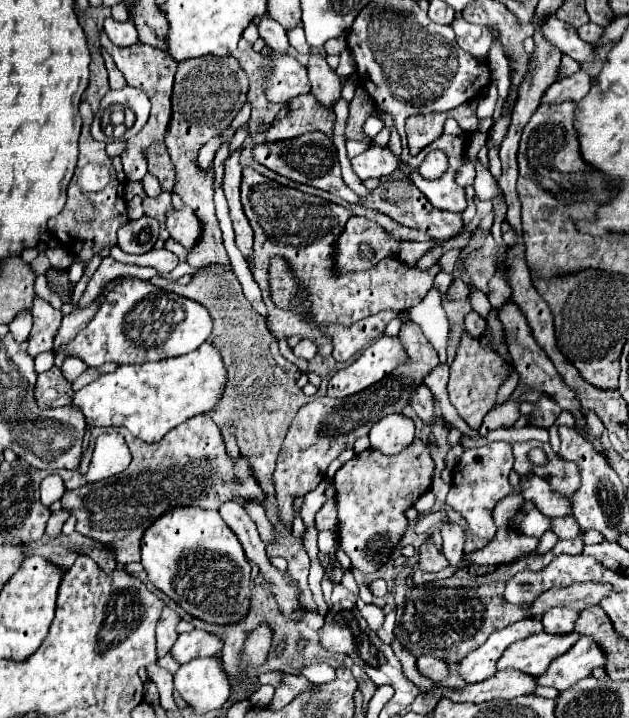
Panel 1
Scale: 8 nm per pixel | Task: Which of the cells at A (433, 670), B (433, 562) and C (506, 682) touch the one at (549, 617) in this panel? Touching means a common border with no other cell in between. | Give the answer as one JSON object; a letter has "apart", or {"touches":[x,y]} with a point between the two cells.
{"A":"apart","B":"apart","C":"apart"}

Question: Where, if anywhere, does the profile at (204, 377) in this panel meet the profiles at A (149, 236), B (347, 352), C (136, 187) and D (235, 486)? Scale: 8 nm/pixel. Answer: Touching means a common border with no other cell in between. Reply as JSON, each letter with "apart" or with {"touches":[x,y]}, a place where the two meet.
{"A":"apart","B":"apart","C":"apart","D":{"touches":[165,434]}}

